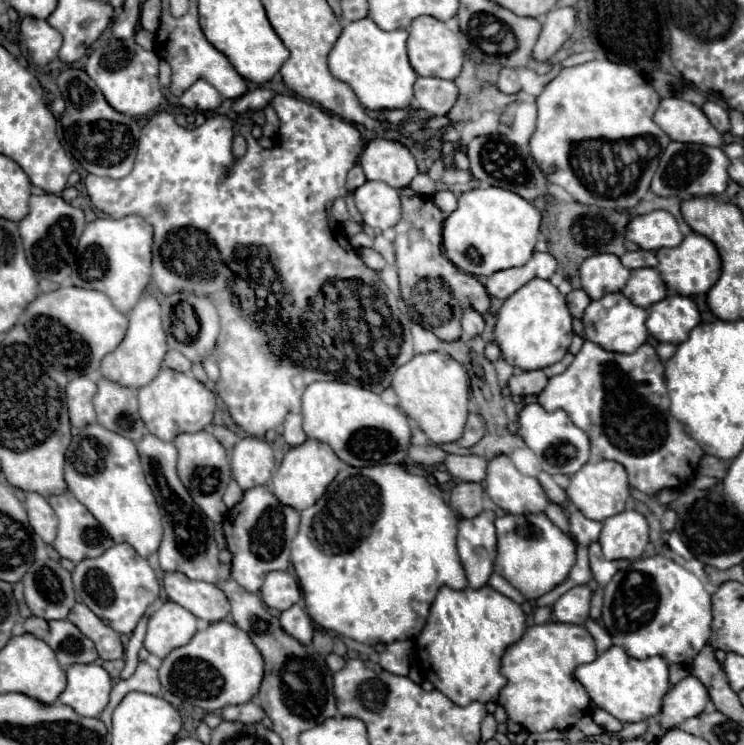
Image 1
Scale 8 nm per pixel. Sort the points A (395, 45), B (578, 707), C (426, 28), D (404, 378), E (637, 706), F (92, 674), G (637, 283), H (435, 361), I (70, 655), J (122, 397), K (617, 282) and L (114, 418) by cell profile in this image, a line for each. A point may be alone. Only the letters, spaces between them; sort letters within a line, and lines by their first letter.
A
B
C
D H
E
F
G
I
J L
K

